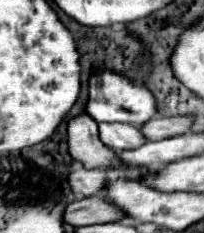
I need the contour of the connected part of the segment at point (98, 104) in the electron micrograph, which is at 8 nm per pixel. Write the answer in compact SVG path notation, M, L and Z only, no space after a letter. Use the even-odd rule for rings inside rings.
M101 69L101 85L97 85L99 77L91 77L89 81L89 101L87 113L97 123L133 123L141 125L155 115L155 99L147 87L139 85L135 79L127 75L119 75L115 69Z

